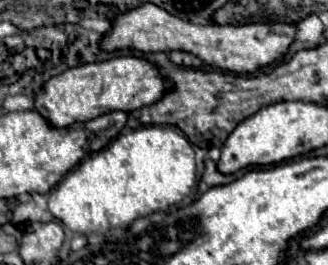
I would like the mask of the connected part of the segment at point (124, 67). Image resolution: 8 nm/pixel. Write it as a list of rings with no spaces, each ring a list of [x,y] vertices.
[[[113,57],[101,63],[87,63],[87,65],[77,65],[73,69],[67,69],[65,73],[49,79],[45,83],[45,87],[41,89],[41,93],[35,99],[33,109],[39,111],[43,117],[47,117],[51,121],[53,127],[71,127],[73,123],[81,121],[91,121],[103,113],[109,111],[133,111],[133,109],[141,109],[145,105],[153,105],[153,101],[161,101],[161,93],[165,93],[165,77],[161,77],[161,67],[141,59],[141,57]]]

